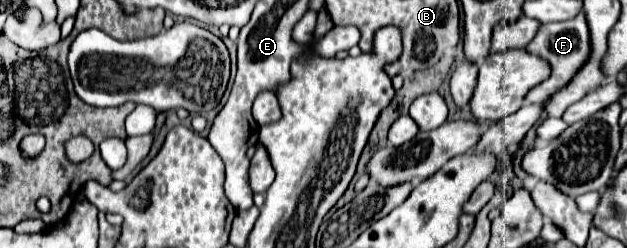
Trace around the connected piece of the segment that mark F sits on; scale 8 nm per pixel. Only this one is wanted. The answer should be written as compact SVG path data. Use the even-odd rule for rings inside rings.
M576 16L574 20L566 20L566 22L552 22L552 24L544 24L540 30L538 30L538 36L526 46L530 48L530 52L542 56L544 60L550 62L552 66L552 76L550 80L538 84L538 88L530 90L530 96L526 96L526 102L528 104L546 104L554 92L562 90L566 84L570 84L570 80L574 80L574 76L582 70L582 66L588 62L590 58L590 30L588 30L588 22L586 22L586 16Z

